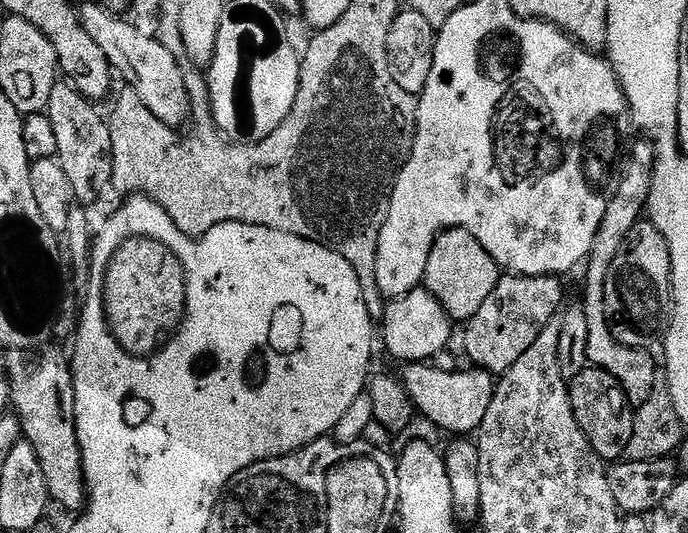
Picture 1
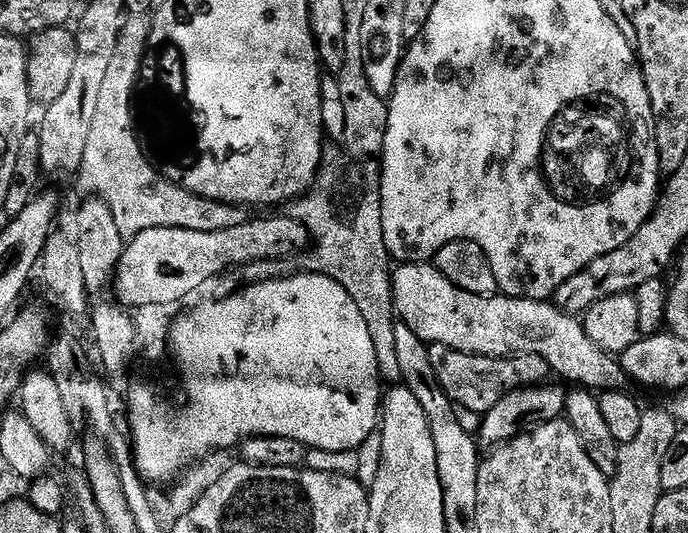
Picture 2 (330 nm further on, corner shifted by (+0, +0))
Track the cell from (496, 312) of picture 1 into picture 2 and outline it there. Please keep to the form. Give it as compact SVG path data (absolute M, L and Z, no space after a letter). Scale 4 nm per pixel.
M441 344L428 345L430 366L434 366L434 374L438 374L438 382L442 382L442 390L451 398L452 403L459 406L465 413L489 412L507 392L516 388L526 388L545 383L549 379L548 363L537 356L514 356L496 360L493 356L475 356L454 350Z

